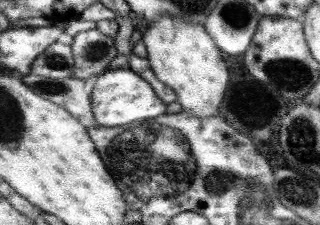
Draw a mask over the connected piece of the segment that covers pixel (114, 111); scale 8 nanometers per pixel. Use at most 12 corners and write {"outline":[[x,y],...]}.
{"outline":[[108,69],[93,79],[95,125],[124,129],[166,114],[147,80]]}

